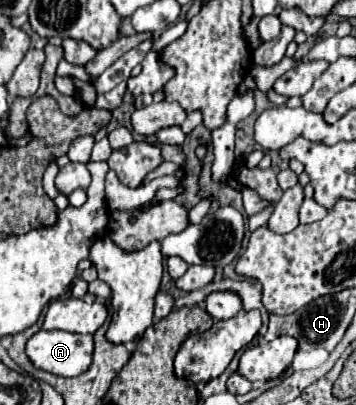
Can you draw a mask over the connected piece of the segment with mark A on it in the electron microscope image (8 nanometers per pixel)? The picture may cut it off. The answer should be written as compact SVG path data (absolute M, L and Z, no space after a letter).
M40 330L28 340L26 354L36 368L62 378L74 378L90 368L90 360L94 356L94 336Z

